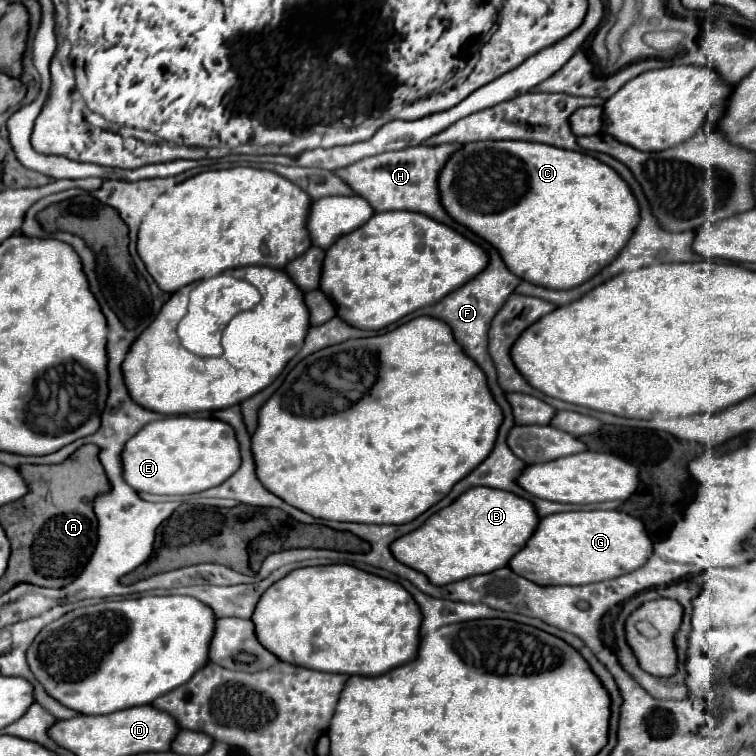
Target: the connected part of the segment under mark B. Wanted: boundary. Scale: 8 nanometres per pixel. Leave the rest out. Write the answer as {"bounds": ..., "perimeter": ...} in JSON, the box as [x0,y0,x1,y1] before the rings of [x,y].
{"bounds":[390,488,540,586],"perimeter":[[[470,488],[448,508],[432,514],[424,526],[398,538],[390,548],[396,560],[422,572],[434,586],[504,568],[534,534],[540,516],[532,502],[494,488]]]}

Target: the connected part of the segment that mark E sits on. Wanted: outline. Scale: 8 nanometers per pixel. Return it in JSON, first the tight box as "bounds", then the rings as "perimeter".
{"bounds":[124,416,240,496],"perimeter":[[[172,416],[150,422],[128,440],[124,454],[124,480],[136,492],[184,496],[214,488],[240,468],[240,446],[230,424],[218,418]]]}

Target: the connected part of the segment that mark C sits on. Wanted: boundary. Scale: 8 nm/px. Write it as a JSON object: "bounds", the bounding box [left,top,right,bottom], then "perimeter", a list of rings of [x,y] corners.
{"bounds":[438,140,636,290],"perimeter":[[[488,140],[466,144],[446,162],[438,178],[438,188],[442,206],[458,224],[464,224],[498,248],[508,268],[518,278],[544,288],[568,290],[584,284],[628,244],[628,236],[632,228],[636,228],[636,198],[608,164],[584,152],[538,142]]]}

